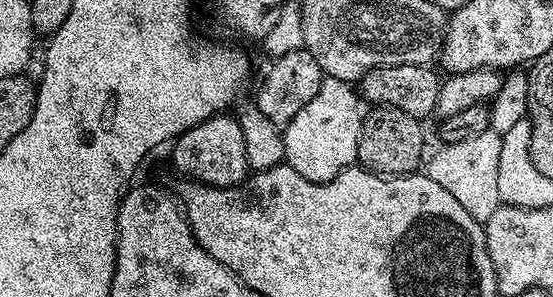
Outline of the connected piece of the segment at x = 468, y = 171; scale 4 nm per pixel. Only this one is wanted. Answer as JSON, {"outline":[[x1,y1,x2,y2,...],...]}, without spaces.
{"outline":[[490,128,476,137,454,143,443,144,426,163,426,173,430,179,436,181,447,189,456,201,463,205,474,220,484,223,500,206,499,177,500,149,502,148,502,135]]}

